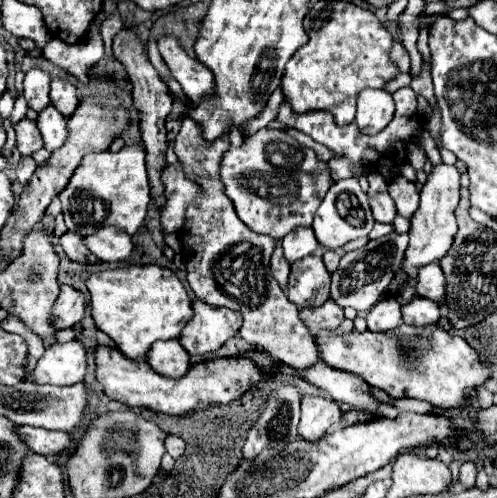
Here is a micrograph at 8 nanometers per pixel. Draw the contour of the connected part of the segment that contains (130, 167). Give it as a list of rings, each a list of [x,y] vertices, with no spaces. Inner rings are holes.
[[[124,146],[120,152],[84,156],[68,186],[60,192],[62,212],[68,230],[90,236],[104,226],[114,226],[130,236],[138,232],[150,202],[150,182],[146,174],[146,152],[140,146]]]

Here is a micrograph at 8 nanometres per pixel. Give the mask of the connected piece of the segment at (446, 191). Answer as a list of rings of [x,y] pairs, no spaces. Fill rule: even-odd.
[[[446,164],[436,166],[432,170],[432,174],[428,176],[422,192],[420,192],[420,208],[412,216],[412,226],[408,232],[410,244],[408,244],[404,266],[402,266],[408,280],[398,288],[398,292],[394,296],[402,306],[408,304],[408,300],[412,300],[416,296],[416,272],[418,272],[418,268],[422,268],[424,264],[440,262],[448,254],[448,248],[452,248],[452,240],[458,232],[458,222],[454,216],[458,200],[460,200],[460,172],[458,172],[458,168],[446,166]]]

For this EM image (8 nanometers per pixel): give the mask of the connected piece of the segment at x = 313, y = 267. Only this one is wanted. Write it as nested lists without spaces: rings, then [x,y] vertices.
[[[306,256],[292,264],[286,296],[298,306],[322,306],[330,300],[330,272],[320,256]]]

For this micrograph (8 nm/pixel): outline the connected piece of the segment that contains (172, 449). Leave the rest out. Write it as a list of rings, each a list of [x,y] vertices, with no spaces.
[[[168,436],[166,438],[166,450],[168,450],[170,456],[180,458],[182,452],[184,452],[184,448],[186,448],[186,442],[180,436]]]

